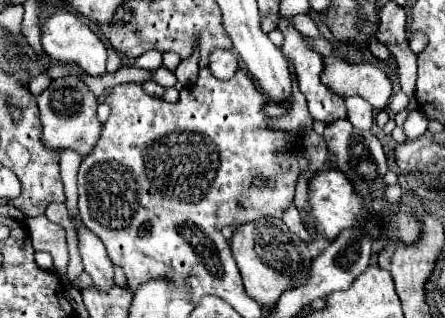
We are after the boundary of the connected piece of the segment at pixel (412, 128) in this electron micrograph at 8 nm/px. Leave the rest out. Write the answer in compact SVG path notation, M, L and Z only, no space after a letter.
M412 110L402 128L406 132L406 140L416 140L416 138L420 138L426 132L426 120L418 112Z

